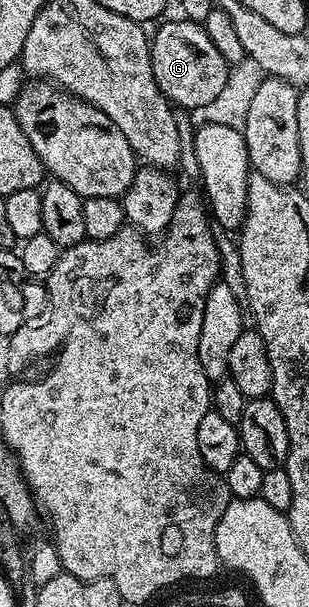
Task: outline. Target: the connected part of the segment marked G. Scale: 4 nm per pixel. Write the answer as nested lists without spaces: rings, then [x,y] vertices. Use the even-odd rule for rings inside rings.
[[[177,17],[171,23],[157,24],[158,32],[150,39],[150,60],[156,85],[175,108],[204,108],[220,94],[229,79],[231,64],[220,57],[220,49],[212,45],[205,26],[191,19]]]

